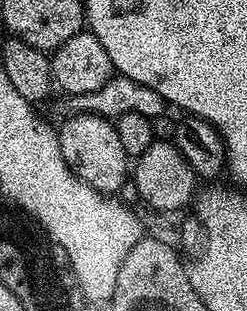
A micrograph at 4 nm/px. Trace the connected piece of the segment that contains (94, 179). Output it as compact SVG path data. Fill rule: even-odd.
M76 111L71 115L73 117L58 129L62 159L66 159L66 163L78 179L82 179L99 193L119 194L124 180L127 177L129 180L130 177L130 158L126 155L126 151L122 151L122 143L118 140L115 124L109 118L100 117L97 113Z

